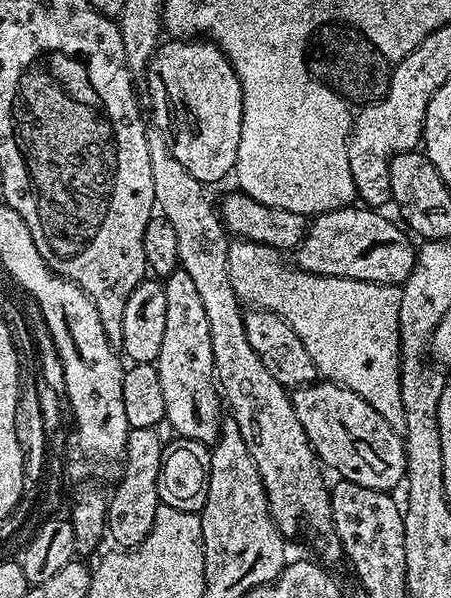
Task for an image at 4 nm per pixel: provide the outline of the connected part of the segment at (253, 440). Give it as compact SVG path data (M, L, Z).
M152 127L147 130L146 138L152 164L155 206L172 224L179 252L178 264L188 271L196 292L200 294L200 303L204 303L204 315L208 315L208 335L212 335L212 359L218 388L229 416L236 427L240 427L240 435L244 435L244 444L252 454L256 471L260 471L272 519L283 538L291 539L299 533L310 540L311 547L323 557L323 562L341 562L344 554L334 530L330 489L328 481L326 485L322 478L323 466L297 418L288 389L272 377L248 343L243 321L244 309L234 294L228 275L231 238L226 226L222 224L215 206L213 209L203 182L189 174L171 154L166 135Z

